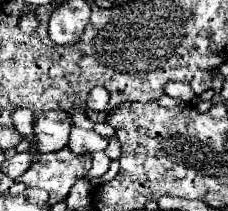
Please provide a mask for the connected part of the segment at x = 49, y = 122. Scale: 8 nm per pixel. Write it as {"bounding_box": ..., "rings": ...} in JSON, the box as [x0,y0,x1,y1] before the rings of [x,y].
{"bounding_box":[17,112,73,152],"rings":[[[43,112],[33,118],[33,136],[23,138],[17,144],[17,152],[29,152],[31,148],[39,152],[57,152],[67,146],[71,128],[73,124],[67,112]]]}

